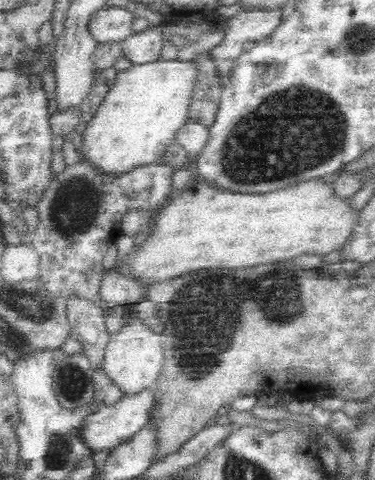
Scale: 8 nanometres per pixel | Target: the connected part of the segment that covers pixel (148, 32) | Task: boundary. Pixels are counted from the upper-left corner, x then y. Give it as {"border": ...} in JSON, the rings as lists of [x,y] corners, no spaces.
{"border":[[[160,25],[150,26],[133,34],[121,41],[122,55],[136,65],[154,61],[159,58],[161,47],[164,45],[161,36]]]}

